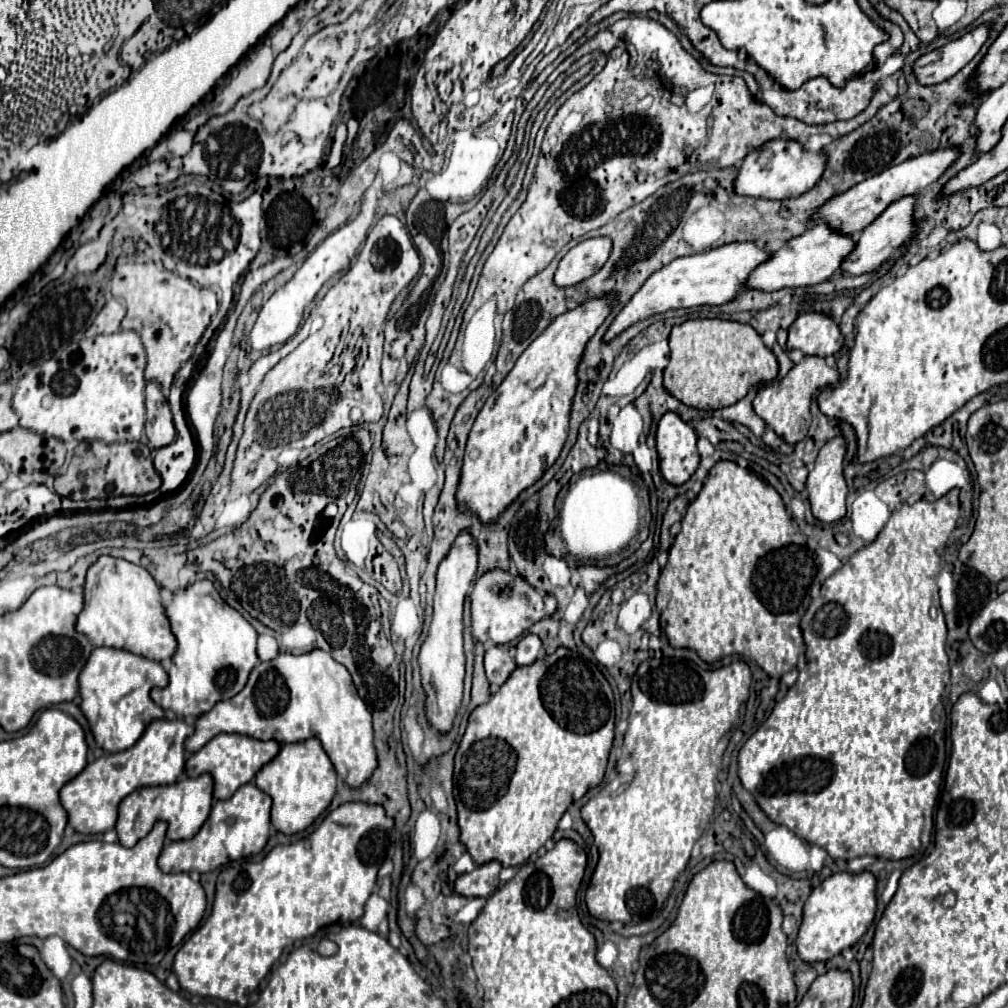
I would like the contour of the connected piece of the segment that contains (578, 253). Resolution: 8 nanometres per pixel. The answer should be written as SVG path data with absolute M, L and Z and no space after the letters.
M595 237L581 241L573 249L569 249L567 255L561 259L553 277L555 285L571 287L575 283L581 283L583 279L591 277L595 271L603 267L603 263L609 259L609 253L611 253L609 237Z

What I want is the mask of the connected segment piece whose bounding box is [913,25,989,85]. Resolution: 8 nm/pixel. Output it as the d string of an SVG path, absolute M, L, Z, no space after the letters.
M979 25L975 31L951 41L931 53L921 55L913 63L913 73L921 85L937 85L959 73L987 41L989 25Z

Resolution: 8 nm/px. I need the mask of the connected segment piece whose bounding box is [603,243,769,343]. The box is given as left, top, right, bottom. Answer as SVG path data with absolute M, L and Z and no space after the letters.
M731 243L723 245L705 253L687 255L671 261L667 267L661 267L651 275L643 287L629 299L629 303L617 313L613 323L609 325L607 333L603 335L603 343L613 341L619 333L627 327L635 325L637 321L649 319L651 315L665 313L669 309L679 307L697 307L697 305L723 305L731 301L741 289L745 289L745 281L749 273L763 261L767 261L769 253L755 243Z

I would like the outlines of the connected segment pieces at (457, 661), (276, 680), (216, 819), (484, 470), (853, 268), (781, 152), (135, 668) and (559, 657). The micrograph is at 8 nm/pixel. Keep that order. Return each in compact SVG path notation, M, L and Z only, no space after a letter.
M463 533L453 543L449 555L441 561L437 571L437 591L435 591L435 611L429 627L429 635L421 645L419 669L421 683L425 691L425 713L431 727L445 735L453 727L453 719L459 711L463 697L463 675L465 675L465 655L463 655L463 603L465 595L477 573L477 547L469 533Z
M323 649L301 655L279 653L271 661L257 663L239 695L219 701L211 711L197 717L193 735L185 739L185 749L195 753L217 733L241 733L261 741L275 739L277 743L319 737L349 787L359 787L377 769L371 713L357 695L349 671Z
M245 783L235 791L231 799L217 801L203 823L203 827L197 831L195 837L185 839L185 841L171 841L169 845L163 847L159 855L159 869L163 873L207 873L217 869L219 865L227 863L227 857L231 861L257 855L269 840L269 831L271 831L271 821L269 821L269 811L271 811L271 797L255 783Z
M591 299L559 315L521 353L515 367L485 401L467 439L455 495L463 513L473 513L485 525L497 523L505 509L555 463L569 433L577 365L587 341L605 321L611 307L611 299Z
M903 197L895 203L891 203L871 225L867 225L859 239L855 241L855 251L843 259L843 267L839 269L843 275L863 275L875 271L883 261L887 261L901 245L905 245L915 231L915 221L913 221L913 207L915 207L917 197Z
M773 139L763 143L763 147L747 153L741 161L737 177L733 179L733 189L745 197L765 197L765 199L787 199L809 191L823 175L827 157L823 153L805 151L797 141Z
M95 647L79 673L79 707L89 721L89 729L97 745L105 753L117 753L133 747L151 721L165 717L163 709L149 697L153 687L165 685L167 671L161 667L161 663L125 649Z
M565 647L537 659L533 665L517 667L491 701L475 707L455 755L461 843L473 861L477 865L499 861L503 867L515 867L535 855L553 837L567 807L603 781L613 747L613 727L615 699L609 681L593 661Z

